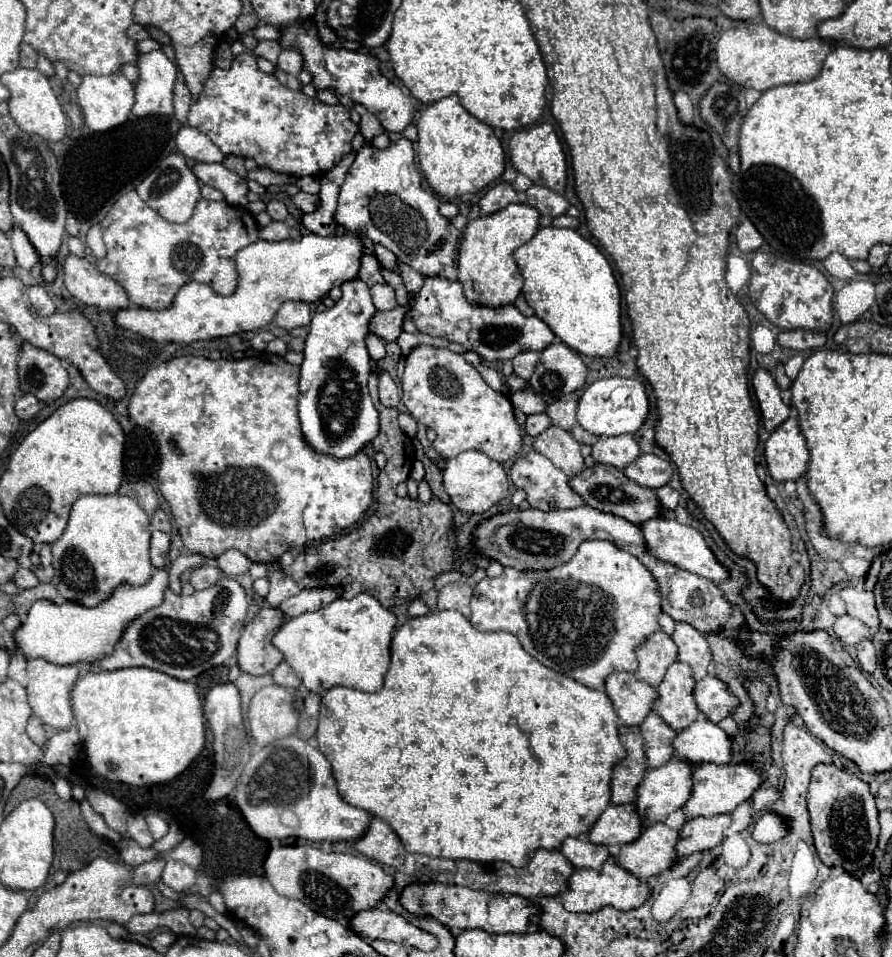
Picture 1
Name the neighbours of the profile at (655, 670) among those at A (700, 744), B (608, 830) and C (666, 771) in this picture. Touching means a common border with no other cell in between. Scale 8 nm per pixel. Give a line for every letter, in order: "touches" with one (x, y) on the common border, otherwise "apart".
A: apart
B: apart
C: apart

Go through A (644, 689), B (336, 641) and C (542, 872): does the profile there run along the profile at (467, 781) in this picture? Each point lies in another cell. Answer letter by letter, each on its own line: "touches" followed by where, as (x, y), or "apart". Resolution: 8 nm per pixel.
A: touches (613, 707)
B: touches (383, 679)
C: touches (507, 861)

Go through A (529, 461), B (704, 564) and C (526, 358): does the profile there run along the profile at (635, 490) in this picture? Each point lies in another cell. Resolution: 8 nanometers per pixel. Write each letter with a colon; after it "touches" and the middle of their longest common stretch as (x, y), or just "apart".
A: touches (574, 491)
B: touches (649, 519)
C: apart

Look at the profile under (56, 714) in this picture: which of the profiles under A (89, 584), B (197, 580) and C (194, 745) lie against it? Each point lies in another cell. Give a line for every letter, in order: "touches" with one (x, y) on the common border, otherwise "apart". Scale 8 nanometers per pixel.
A: apart
B: apart
C: touches (70, 699)

